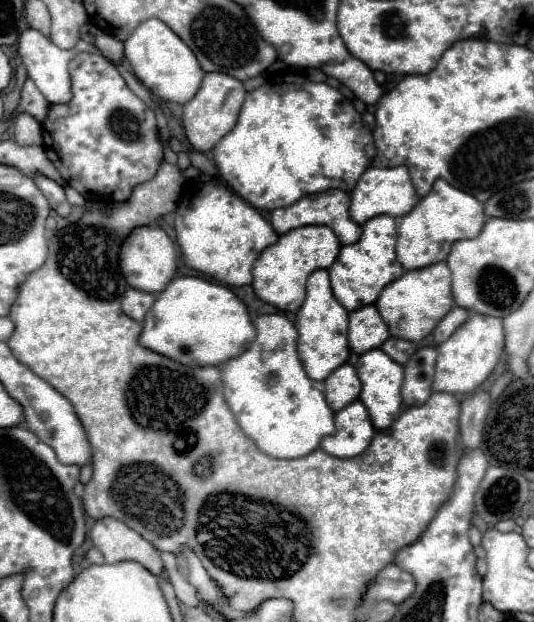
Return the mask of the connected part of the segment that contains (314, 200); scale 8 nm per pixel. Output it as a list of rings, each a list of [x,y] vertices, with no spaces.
[[[329,189],[323,193],[305,195],[289,207],[279,207],[279,209],[271,211],[271,225],[279,235],[287,233],[291,229],[303,227],[303,225],[327,225],[333,229],[333,233],[339,237],[339,241],[343,245],[359,241],[359,237],[361,237],[361,227],[349,217],[349,193],[345,193],[341,189]]]

